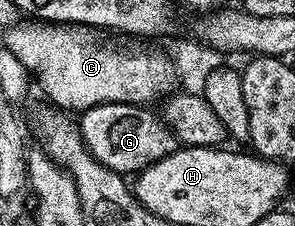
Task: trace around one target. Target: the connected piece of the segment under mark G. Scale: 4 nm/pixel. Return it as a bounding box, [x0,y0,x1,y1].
[78,105,178,175]

